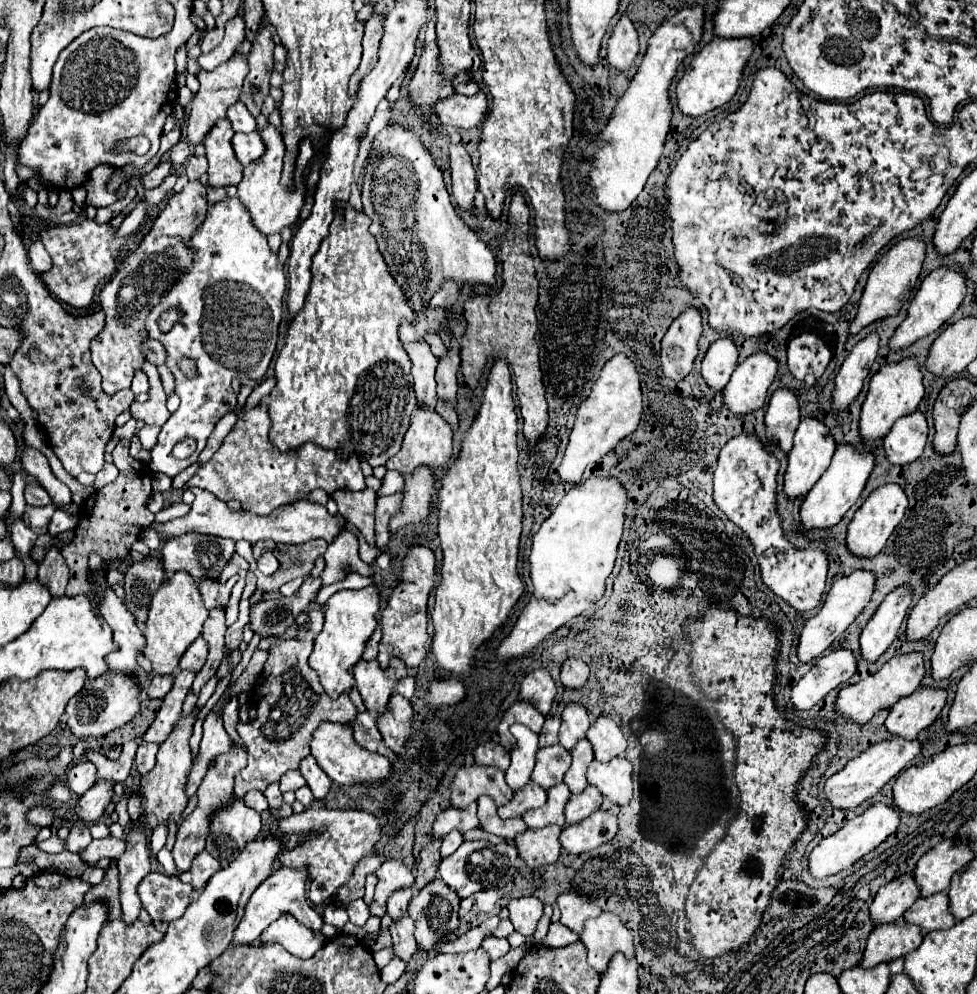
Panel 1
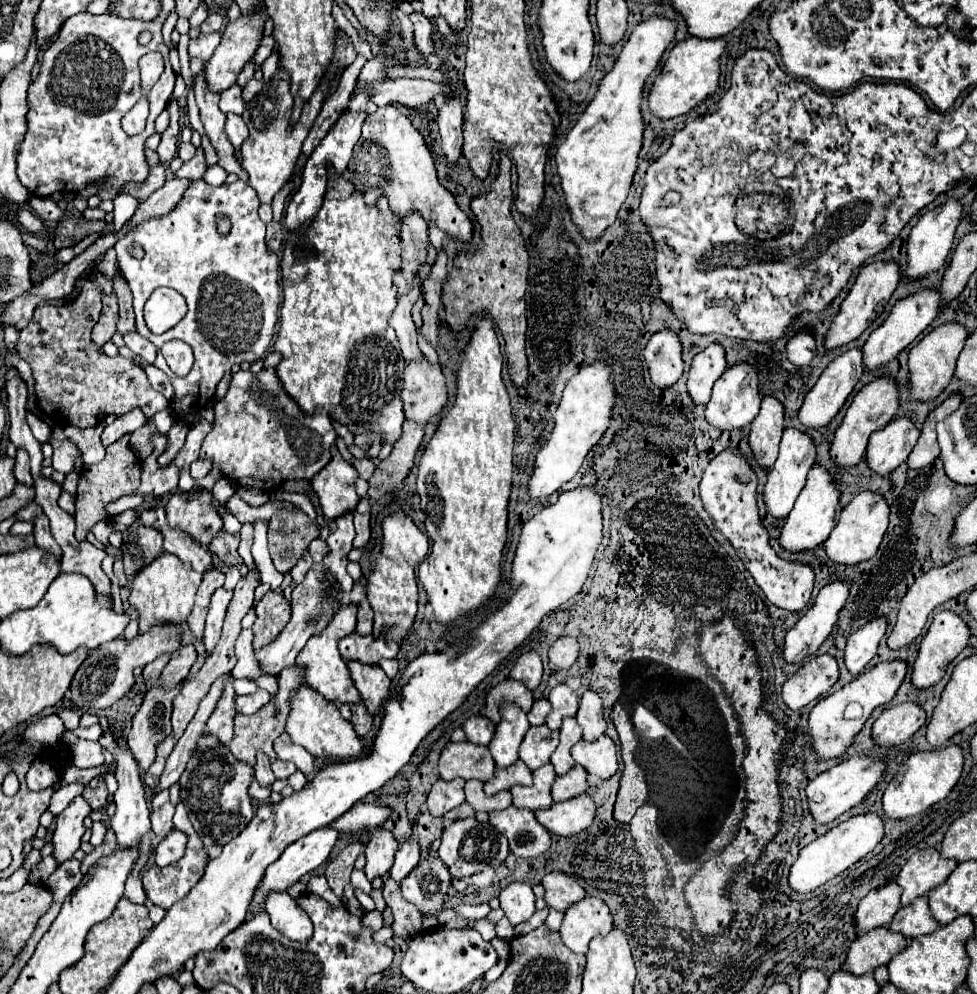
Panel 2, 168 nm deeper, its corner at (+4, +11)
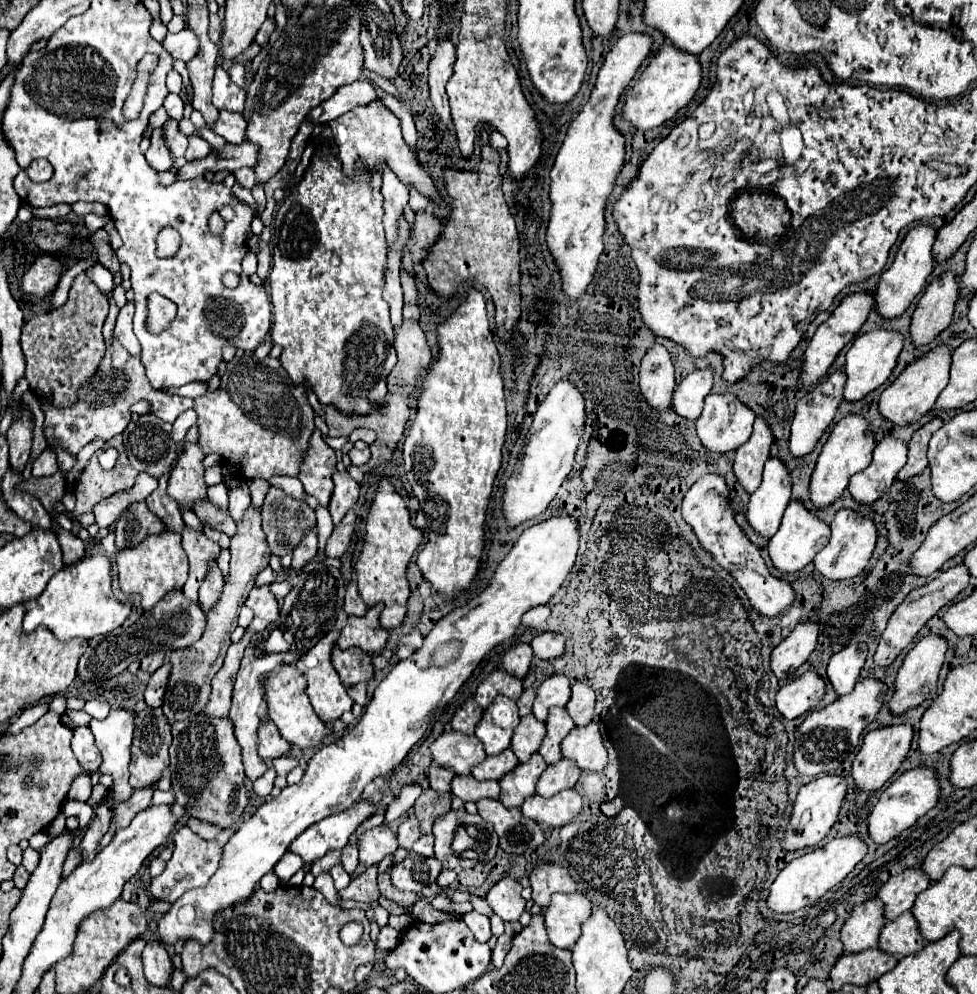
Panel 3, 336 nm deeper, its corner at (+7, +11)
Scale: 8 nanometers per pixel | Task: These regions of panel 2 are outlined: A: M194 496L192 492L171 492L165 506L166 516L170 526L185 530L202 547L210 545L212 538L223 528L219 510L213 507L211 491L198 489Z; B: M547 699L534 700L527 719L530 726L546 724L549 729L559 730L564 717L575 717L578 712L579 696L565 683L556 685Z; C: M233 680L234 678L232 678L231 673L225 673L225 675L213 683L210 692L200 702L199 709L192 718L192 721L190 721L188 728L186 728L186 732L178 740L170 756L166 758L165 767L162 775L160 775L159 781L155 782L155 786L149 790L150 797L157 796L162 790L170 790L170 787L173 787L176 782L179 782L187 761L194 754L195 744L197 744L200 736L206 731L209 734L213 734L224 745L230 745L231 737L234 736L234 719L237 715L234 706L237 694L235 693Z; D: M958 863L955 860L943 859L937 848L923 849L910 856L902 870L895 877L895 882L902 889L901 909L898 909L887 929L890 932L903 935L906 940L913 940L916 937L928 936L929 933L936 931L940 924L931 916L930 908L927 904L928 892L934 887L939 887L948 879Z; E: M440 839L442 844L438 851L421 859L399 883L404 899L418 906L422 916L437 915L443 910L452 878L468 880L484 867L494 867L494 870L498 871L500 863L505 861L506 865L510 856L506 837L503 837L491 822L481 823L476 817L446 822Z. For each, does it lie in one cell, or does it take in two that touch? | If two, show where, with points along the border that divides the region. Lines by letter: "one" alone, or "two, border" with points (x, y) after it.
A: one
B: two, border (547, 698), (550, 709), (545, 716), (545, 723)
C: two, border (231, 676), (221, 688), (221, 695), (205, 723), (206, 730)
D: two, border (926, 896), (919, 896), (911, 903), (901, 907)
E: two, border (437, 852), (437, 856), (453, 877)

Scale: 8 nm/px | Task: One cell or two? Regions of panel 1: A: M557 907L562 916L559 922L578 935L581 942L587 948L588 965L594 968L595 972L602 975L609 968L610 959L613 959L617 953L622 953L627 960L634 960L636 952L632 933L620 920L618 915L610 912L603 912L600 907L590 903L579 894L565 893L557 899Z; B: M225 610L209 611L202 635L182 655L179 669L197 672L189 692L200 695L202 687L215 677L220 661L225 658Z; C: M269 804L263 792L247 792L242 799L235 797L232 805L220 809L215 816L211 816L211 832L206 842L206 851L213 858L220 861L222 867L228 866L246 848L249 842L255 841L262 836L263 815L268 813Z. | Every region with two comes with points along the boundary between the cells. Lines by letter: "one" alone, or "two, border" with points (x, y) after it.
A: two, border (602, 910), (596, 917), (588, 919), (583, 924), (583, 929), (579, 936)
B: two, border (202, 635), (208, 644), (208, 653), (198, 672)
C: two, border (242, 799), (247, 805), (263, 814)

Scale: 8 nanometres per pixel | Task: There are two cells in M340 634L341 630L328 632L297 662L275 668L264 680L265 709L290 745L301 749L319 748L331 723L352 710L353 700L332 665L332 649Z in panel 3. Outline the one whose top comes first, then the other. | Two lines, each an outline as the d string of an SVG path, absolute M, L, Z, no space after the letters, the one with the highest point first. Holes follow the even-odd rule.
M341 630L328 632L313 648L309 649L302 657L299 657L297 662L294 662L299 673L304 675L306 679L306 693L309 696L312 709L315 710L319 719L328 723L344 717L351 712L351 707L353 707L353 700L349 697L347 689L332 665L332 649L335 649L340 634Z
M294 664L281 665L267 674L264 680L264 696L270 721L275 723L283 739L290 745L296 745L301 749L319 748L323 737L327 735L331 723L319 719L315 710L312 709L307 696L307 682Z

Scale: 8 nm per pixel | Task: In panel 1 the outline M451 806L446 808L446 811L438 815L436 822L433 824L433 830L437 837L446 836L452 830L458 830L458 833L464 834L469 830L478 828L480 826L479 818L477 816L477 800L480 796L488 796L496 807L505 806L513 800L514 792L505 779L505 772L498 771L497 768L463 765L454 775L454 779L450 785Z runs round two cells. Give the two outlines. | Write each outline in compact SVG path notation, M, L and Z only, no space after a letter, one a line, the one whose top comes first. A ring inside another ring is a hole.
M463 765L454 775L450 785L450 803L453 808L464 809L477 803L480 796L488 796L496 807L505 806L513 800L514 792L505 779L505 772L497 768Z
M472 803L468 808L459 809L449 806L446 811L438 815L433 824L433 830L437 837L446 836L452 830L464 834L469 830L480 826L477 816L477 803Z

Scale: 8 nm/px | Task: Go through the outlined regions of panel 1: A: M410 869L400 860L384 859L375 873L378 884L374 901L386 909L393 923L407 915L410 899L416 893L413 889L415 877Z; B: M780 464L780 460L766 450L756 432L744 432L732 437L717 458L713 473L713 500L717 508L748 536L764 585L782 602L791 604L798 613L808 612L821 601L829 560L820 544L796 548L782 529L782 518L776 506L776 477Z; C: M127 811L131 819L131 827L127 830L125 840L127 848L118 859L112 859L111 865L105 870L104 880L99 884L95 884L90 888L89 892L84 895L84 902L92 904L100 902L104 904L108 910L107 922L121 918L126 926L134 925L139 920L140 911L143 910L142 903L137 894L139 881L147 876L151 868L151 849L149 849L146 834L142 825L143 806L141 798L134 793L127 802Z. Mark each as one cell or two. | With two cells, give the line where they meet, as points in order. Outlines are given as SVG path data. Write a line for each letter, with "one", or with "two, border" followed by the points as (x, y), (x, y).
A: two, border (412, 887), (405, 887), (395, 891), (387, 899), (385, 908)
B: one
C: two, border (117, 859), (115, 866), (118, 871), (118, 899), (121, 917)

